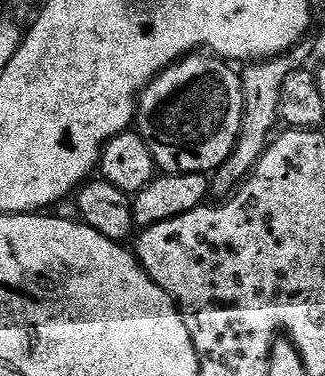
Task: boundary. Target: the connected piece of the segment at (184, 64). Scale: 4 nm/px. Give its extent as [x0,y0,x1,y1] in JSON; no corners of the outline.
[135,51,243,174]

